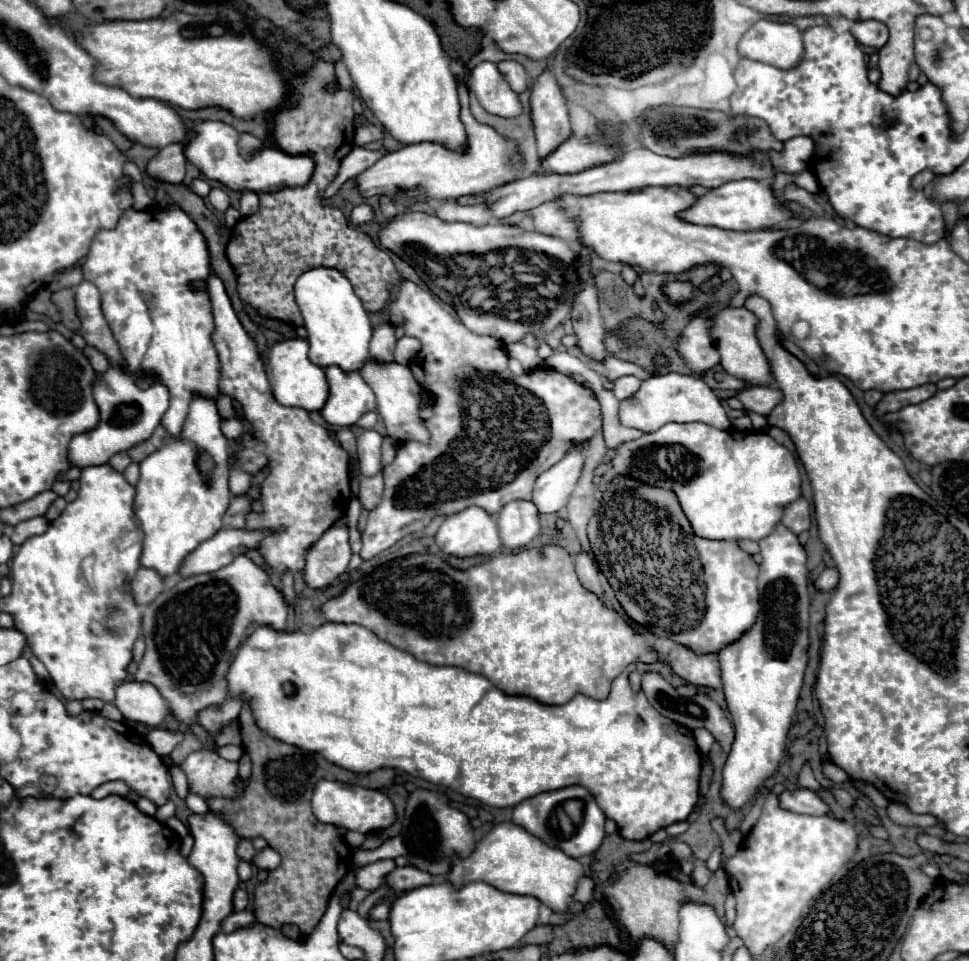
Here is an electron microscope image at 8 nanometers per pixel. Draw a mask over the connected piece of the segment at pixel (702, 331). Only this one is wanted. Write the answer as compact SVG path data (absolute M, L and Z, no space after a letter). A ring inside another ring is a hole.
M694 317L680 333L676 349L694 375L702 375L720 363L720 355L710 339L708 317Z

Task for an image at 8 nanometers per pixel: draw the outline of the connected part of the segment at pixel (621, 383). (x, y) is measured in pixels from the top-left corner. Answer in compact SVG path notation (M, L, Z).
M628 375L628 377L620 377L620 379L616 379L612 391L614 391L614 395L622 401L622 399L632 397L632 393L636 393L638 387L640 387L640 379Z

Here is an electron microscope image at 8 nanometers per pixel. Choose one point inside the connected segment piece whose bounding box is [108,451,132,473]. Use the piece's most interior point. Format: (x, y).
(120, 461)

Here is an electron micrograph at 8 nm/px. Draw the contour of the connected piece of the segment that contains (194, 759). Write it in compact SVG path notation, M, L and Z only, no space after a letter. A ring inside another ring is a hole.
M208 749L194 751L178 767L188 777L190 793L196 793L204 799L240 797L240 789L236 785L238 763L218 757L216 751L208 751ZM208 769L210 769L210 773L208 773Z

